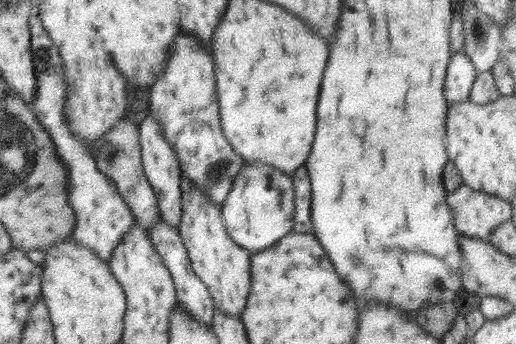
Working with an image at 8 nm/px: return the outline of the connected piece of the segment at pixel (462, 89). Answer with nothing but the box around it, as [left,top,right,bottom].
[444,51,479,104]

